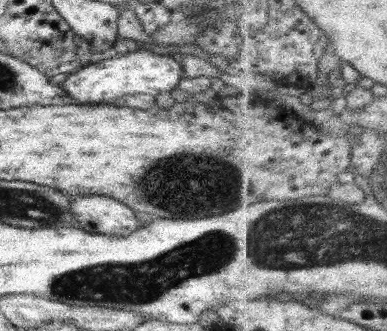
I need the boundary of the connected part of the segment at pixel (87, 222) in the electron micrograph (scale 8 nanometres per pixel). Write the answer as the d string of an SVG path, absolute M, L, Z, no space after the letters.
M104 195L70 197L70 199L72 199L70 213L84 231L126 236L126 233L134 232L136 227L142 225L134 215L134 211L116 199Z

